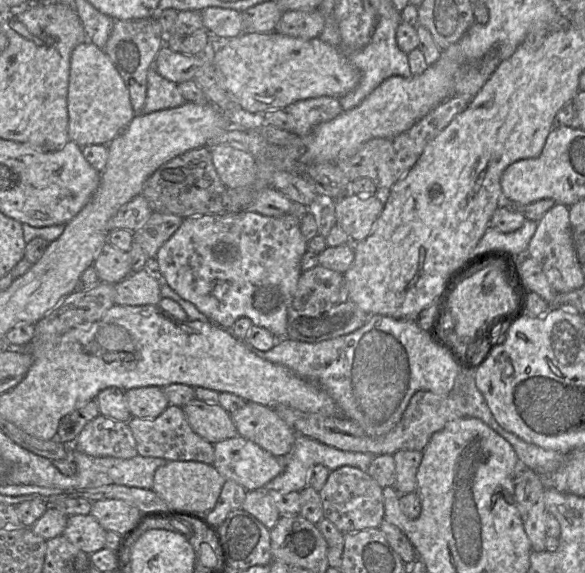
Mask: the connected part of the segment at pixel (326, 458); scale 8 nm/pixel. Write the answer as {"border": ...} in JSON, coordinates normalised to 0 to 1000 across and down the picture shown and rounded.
{"border":[[[508,756],[499,785],[485,799],[484,822],[460,839],[451,850],[456,855],[472,855],[479,860],[494,860],[499,857],[513,859],[518,852],[528,846],[528,832],[532,820],[540,810],[550,810],[557,813],[564,824],[574,820],[585,813],[600,813],[617,818],[627,824],[632,808],[638,799],[646,794],[636,794],[632,791],[600,789],[588,787],[557,775],[545,771],[544,768],[525,763],[518,757]]]}

